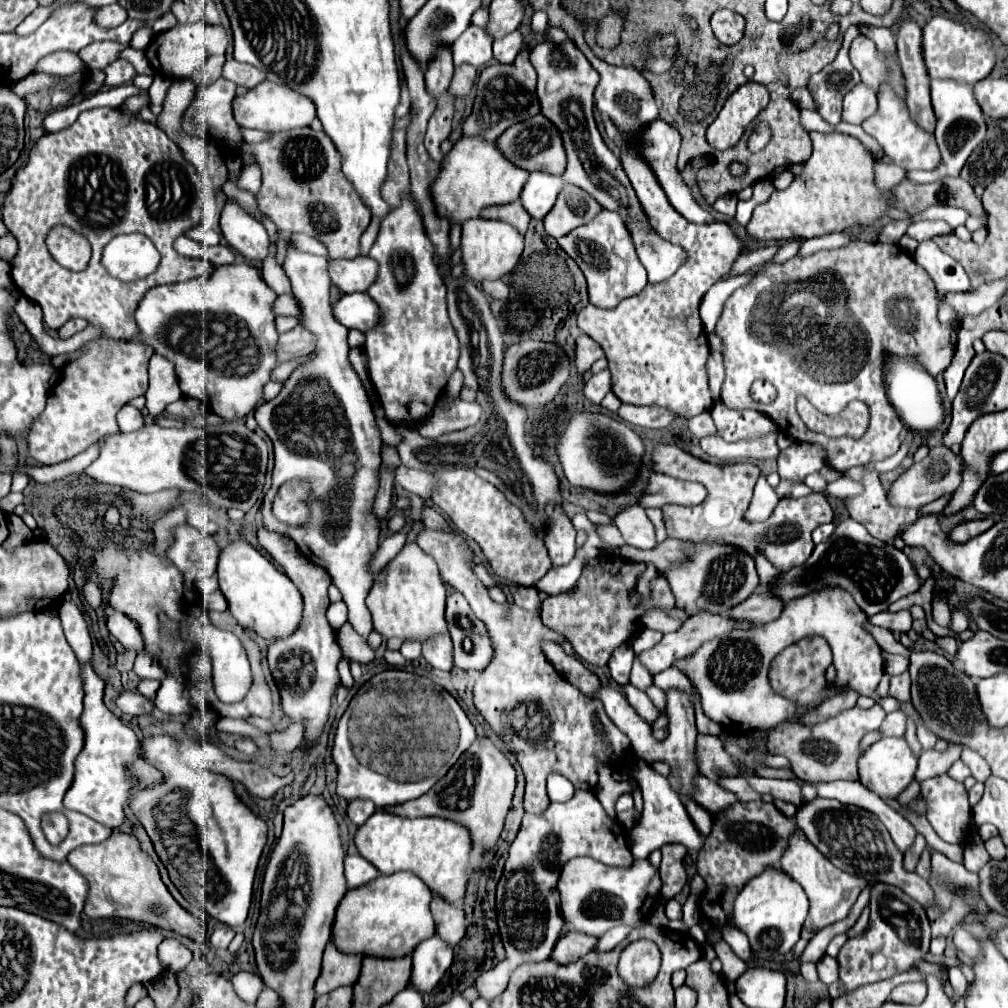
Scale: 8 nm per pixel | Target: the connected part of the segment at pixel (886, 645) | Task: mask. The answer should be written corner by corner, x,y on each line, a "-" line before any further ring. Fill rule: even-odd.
867,622
867,626
869,626
869,632
871,632
871,634
875,634
877,644
881,646
881,650
891,652
891,654
909,656
909,650
907,650
907,648
903,648
899,642
895,642
895,638
893,638
891,630
885,630
885,628
879,628
879,626
873,626
873,624
869,624
869,622

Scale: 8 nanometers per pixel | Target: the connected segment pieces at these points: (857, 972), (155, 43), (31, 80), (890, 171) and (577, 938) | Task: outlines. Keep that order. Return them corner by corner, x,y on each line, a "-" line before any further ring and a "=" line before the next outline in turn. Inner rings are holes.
875,884
871,892
871,918
869,926
861,936
849,938
847,944
837,954
839,980
843,982
847,994
863,984
881,982
917,968
917,962
925,960
931,942
929,920
925,908
911,900
901,888
891,884
=
203,20
201,22
195,22
195,24
175,24
173,28
153,36
153,40
149,42
149,46
143,50
149,64
153,66
153,70
169,76
169,78
189,78
193,72
197,72
207,56
211,54
225,54
225,46
227,46
227,34
221,26
215,26
215,24
205,24
=
35,73
28,78
17,82
12,86
13,92
23,96
23,94
29,94
29,92
39,92
41,88
45,88
47,84
53,84
57,78
55,76
49,76
46,73
=
883,162
875,164
875,172
877,172
877,186
881,190
891,190
895,184
899,184
901,178
905,178
905,172
901,168
=
567,932
567,934
563,934
563,936
557,940
551,958
553,958
555,962
559,962
559,964
575,962
575,960
579,960
581,956
593,952
595,944
597,944
597,938
593,938
593,936
579,934
579,932

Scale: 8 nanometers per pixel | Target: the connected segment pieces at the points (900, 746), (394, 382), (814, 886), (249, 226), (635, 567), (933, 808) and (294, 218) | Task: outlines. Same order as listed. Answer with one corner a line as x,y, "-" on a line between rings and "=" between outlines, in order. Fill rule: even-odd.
881,738
873,746
869,746
859,758
859,782
881,796
883,800
895,800
915,778
917,758
909,750
905,738
=
411,194
401,200
401,206
381,220
379,236
369,252
379,262
379,278
367,294
381,306
383,324
365,332
363,350
369,356
371,382
387,418
397,424
415,424
431,414
449,376
457,368
459,340
447,316
445,284
437,270
433,244
427,238
421,214
=
797,828
795,833
790,837
789,844
787,846
787,852
784,852
779,866
793,878
797,880
809,902
811,902
811,908
809,908
809,916
803,924
803,930
801,930
801,938
805,940
811,940
815,936
817,930
833,924
833,922
839,922
843,918
847,918
851,906
855,904
857,896
861,894
861,890
867,886
867,882
859,876
851,876
847,872
841,872
839,868
835,868
805,836
805,832
801,828
=
227,198
221,212
221,230
225,242
247,260
265,260
269,256
269,234
261,222
251,218
233,198
=
601,552
597,558
591,558
585,562
581,578
577,580
577,584
573,586
571,592
563,592
557,598
547,598
541,602
541,620
545,626
565,634
573,646
573,650
587,662
593,666
605,666
613,654
615,648
619,648
621,644
627,644
627,640
633,640
633,634
639,630
639,618
651,610
651,608
661,608
665,612
671,612
675,608
675,600
671,594
671,588
665,580
665,576
657,576
651,580
651,594
649,596
641,596
637,592
637,582
645,572
645,562
629,562
619,558
613,552
-
633,598
641,598
641,604
633,606
=
941,774
935,778
927,778
921,782
921,794
929,804
927,820
933,830
951,844
967,844
967,834
971,830
971,806
967,800
967,790
963,782
953,780
949,774
=
311,128
275,132
265,142
259,142
259,144
241,142
239,152
253,152
257,156
257,162
263,172
263,186
257,194
257,202
261,212
267,214
283,234
301,232
317,238
327,248
329,260
359,256
359,238
371,222
371,210
357,196
353,184
345,178
341,170
343,156
325,132
315,132

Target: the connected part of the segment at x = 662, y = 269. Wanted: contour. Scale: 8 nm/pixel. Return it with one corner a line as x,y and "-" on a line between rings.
571,40
563,44
555,44
555,42
537,44
531,50
531,64
539,74
537,96
539,96
541,114
547,120
551,120
559,130
567,154
567,168
563,172
563,180
583,188
601,204
601,208
617,212
623,218
631,234
631,240
635,244
637,256
649,274
649,284
665,282
677,272
679,264
683,264
687,254
683,254
679,246
663,240
655,230
651,230
649,218
621,166
621,160
607,148
607,144
603,142
597,130
593,118
593,90
599,82
599,74
591,68
589,60
583,56
583,52
575,48

